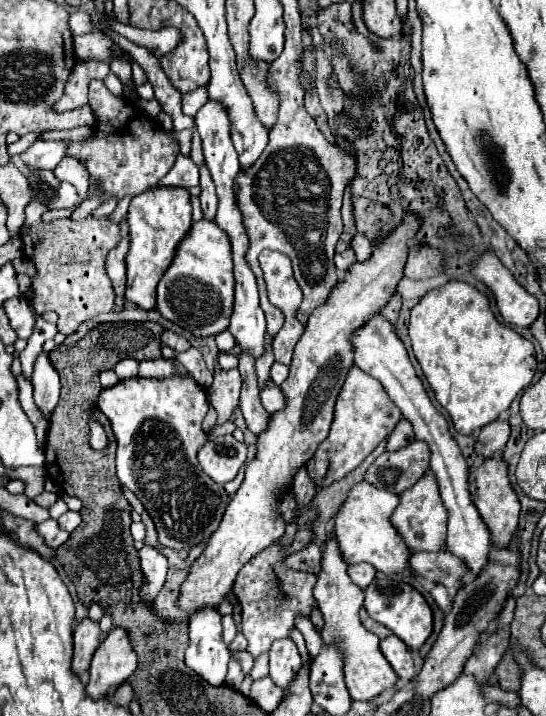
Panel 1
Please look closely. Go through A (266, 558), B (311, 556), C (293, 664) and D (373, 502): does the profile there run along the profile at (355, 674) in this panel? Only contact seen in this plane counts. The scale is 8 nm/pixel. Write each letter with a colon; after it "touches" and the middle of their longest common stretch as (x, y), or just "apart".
A: touches (312, 590)
B: touches (321, 563)
C: apart
D: touches (339, 550)

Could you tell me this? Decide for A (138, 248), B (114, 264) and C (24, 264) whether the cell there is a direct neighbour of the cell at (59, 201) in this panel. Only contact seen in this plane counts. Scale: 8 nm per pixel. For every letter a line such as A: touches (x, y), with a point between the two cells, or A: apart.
A: apart
B: apart
C: apart

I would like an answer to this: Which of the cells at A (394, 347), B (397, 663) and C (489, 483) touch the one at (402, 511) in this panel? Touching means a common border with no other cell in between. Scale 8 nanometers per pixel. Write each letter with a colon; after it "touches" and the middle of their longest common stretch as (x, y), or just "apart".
A: touches (441, 503)
B: apart
C: apart

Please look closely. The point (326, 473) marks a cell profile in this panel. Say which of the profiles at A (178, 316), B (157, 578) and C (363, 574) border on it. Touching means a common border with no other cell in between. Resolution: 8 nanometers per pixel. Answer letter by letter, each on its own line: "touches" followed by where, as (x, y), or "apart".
A: apart
B: apart
C: apart

